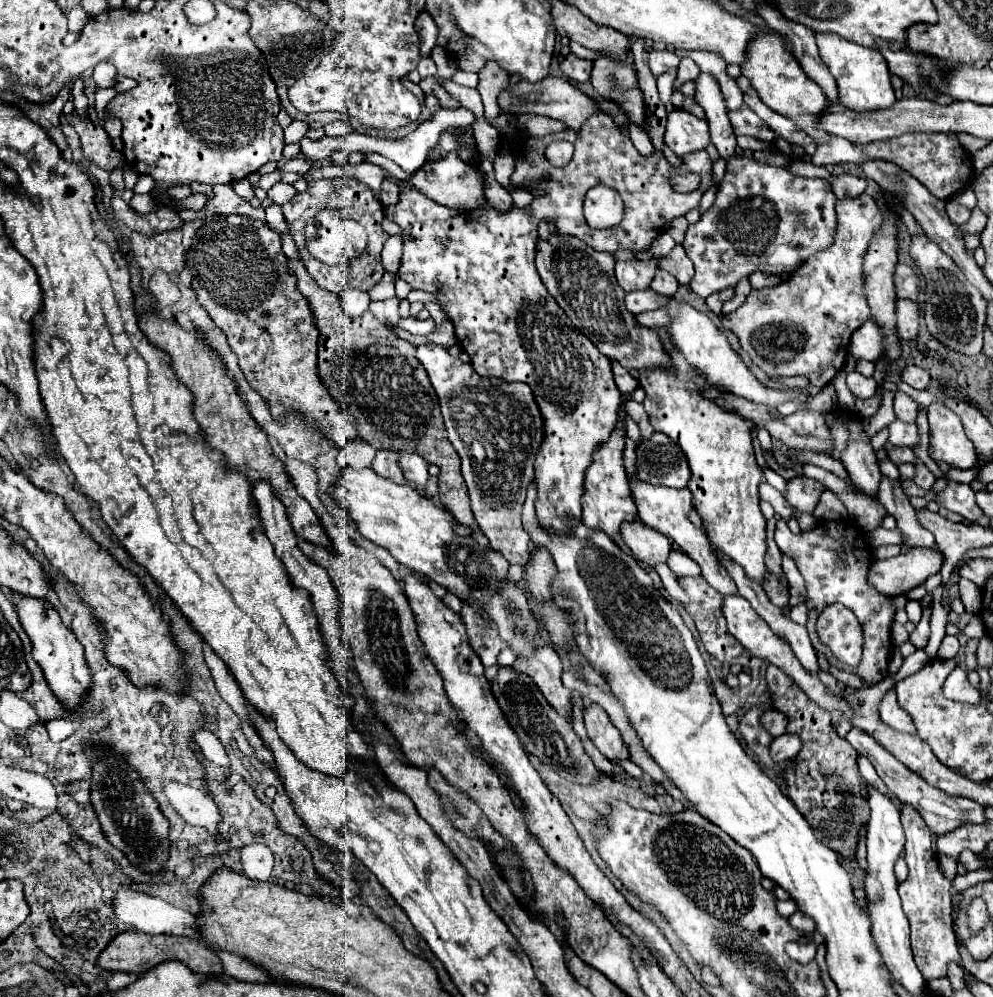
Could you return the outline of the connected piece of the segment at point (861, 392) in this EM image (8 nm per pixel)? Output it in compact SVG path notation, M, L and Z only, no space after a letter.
M851 372L847 374L847 388L853 392L855 398L871 398L877 390L877 382L875 378L867 378L859 372Z

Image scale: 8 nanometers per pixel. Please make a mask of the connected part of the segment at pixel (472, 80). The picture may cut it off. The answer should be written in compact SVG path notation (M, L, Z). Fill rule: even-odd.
M455 72L453 82L469 88L477 88L477 74L475 72Z

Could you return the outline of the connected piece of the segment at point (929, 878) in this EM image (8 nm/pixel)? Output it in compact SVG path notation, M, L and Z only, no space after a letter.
M903 804L901 822L905 828L905 860L909 866L909 878L899 884L899 896L903 902L903 912L911 924L911 948L917 968L921 970L925 980L945 978L949 972L949 964L955 962L963 968L959 958L957 940L951 928L951 880L943 876L939 870L935 852L933 852L933 834L927 830L923 816L911 804Z

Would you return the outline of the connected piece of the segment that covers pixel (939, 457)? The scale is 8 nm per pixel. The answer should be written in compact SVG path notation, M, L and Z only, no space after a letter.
M933 402L927 410L929 456L935 462L947 462L951 468L971 468L977 462L977 452L971 440L965 436L959 416L943 402Z

